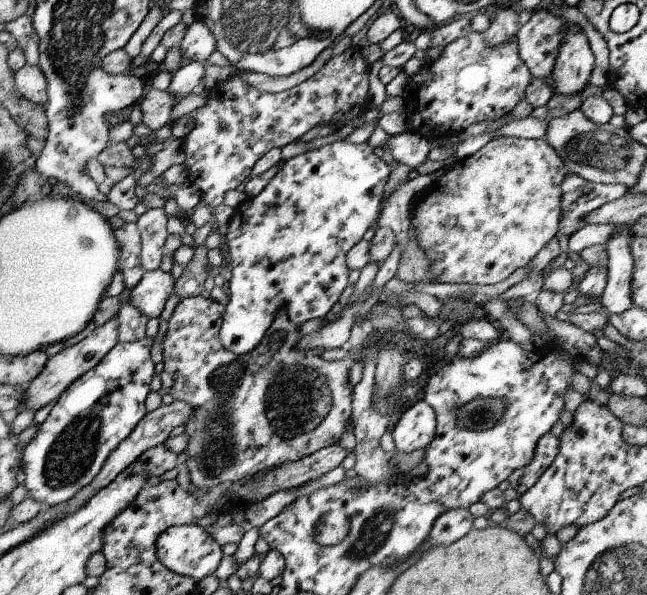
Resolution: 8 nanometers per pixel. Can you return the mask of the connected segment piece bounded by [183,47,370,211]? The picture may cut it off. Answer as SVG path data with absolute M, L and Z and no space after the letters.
M350 47L338 56L328 60L314 76L290 90L268 94L260 92L242 80L239 74L231 76L221 84L207 91L206 106L196 112L190 112L194 128L185 137L184 165L188 168L188 182L194 182L202 193L202 204L212 211L222 204L228 190L236 190L244 180L250 178L256 162L273 148L284 149L288 144L297 142L309 130L319 125L334 124L338 128L350 121L357 121L369 106L369 70L364 49Z

